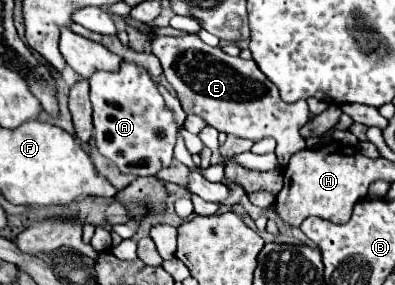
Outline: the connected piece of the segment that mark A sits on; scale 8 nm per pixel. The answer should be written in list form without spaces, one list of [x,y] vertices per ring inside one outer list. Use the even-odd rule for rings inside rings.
[[[121,61],[119,71],[115,73],[93,73],[89,85],[95,127],[93,137],[99,153],[113,161],[121,173],[139,177],[155,175],[159,169],[169,167],[177,139],[177,125],[147,69],[133,61]]]

